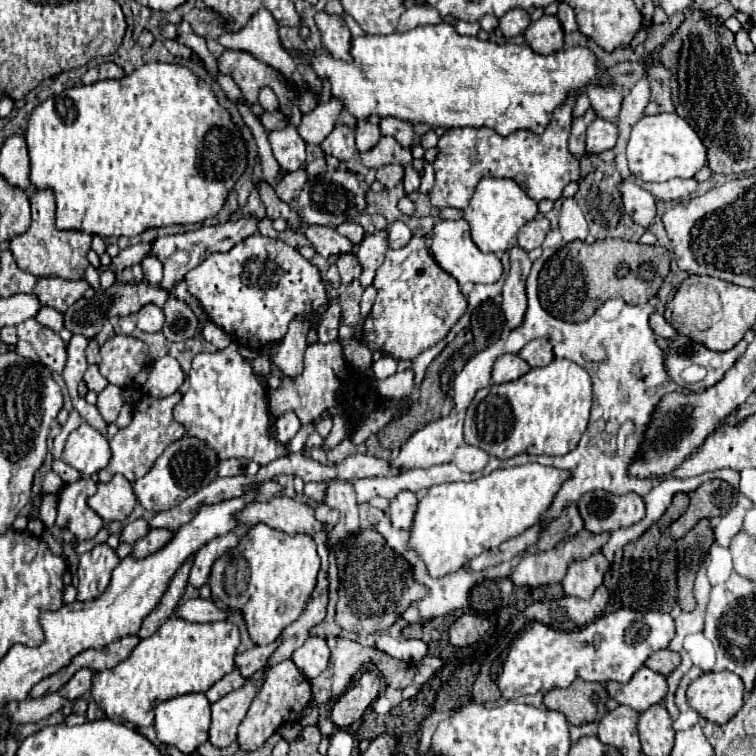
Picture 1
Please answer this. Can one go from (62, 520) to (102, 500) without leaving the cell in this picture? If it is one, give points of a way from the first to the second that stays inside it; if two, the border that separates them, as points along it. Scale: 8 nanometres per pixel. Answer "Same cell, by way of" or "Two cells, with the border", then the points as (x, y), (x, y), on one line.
Two cells, with the border (97, 484), (97, 492), (88, 498), (87, 503), (105, 523)

